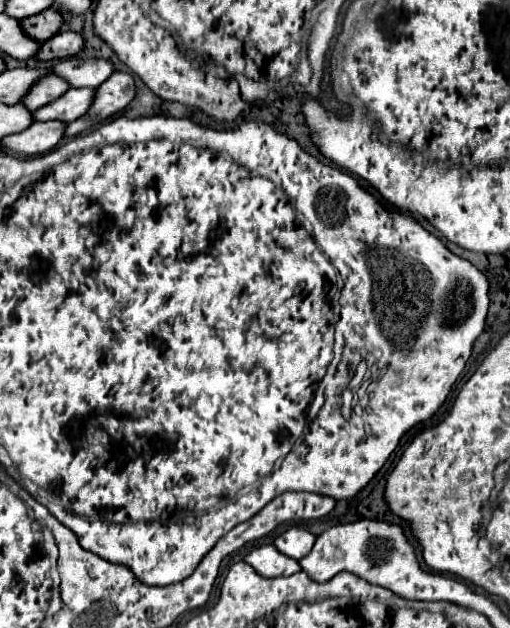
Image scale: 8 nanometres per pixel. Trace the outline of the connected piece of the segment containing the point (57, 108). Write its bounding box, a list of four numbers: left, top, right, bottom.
[32,88,94,122]

